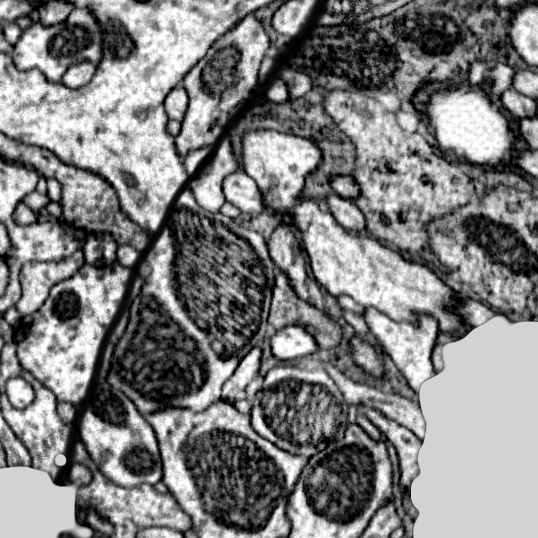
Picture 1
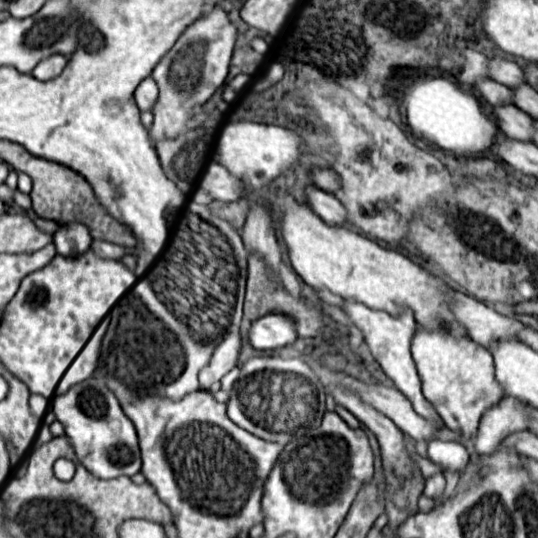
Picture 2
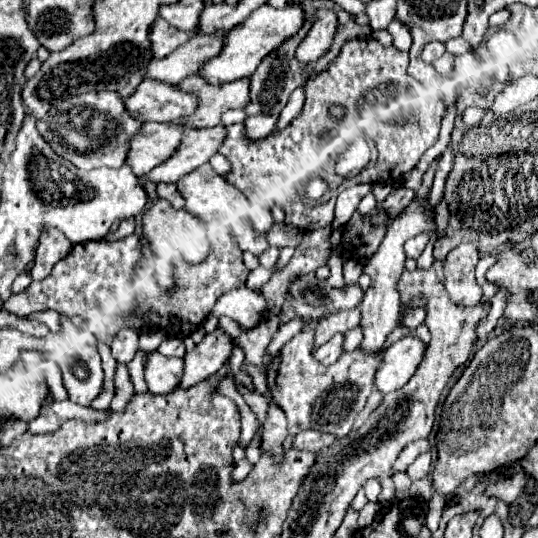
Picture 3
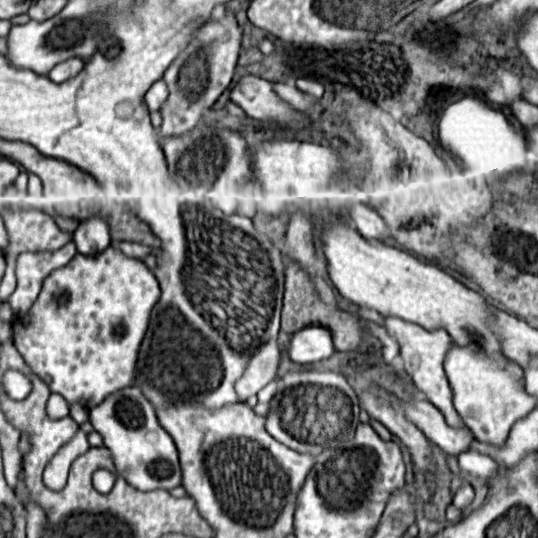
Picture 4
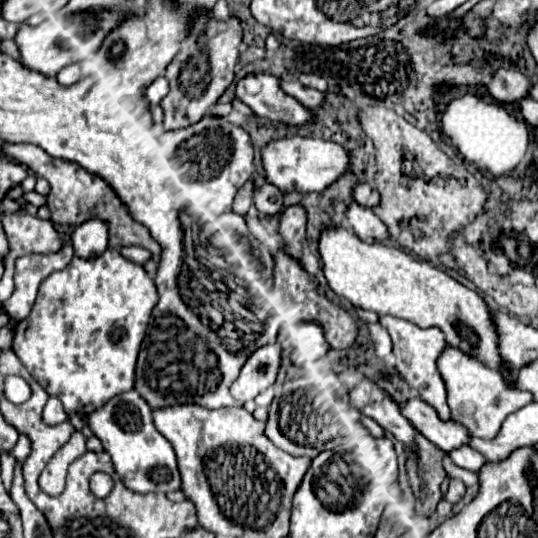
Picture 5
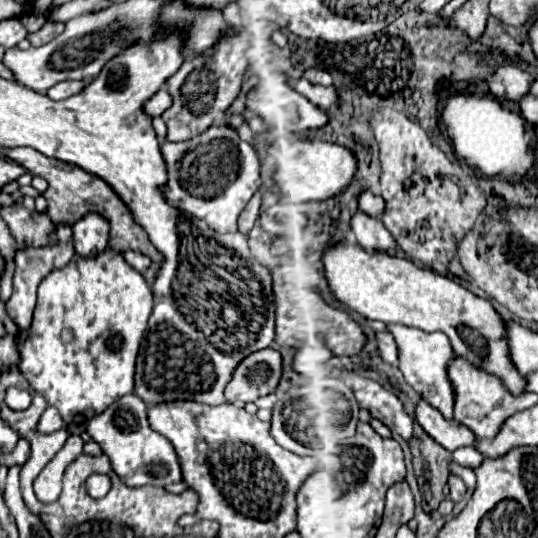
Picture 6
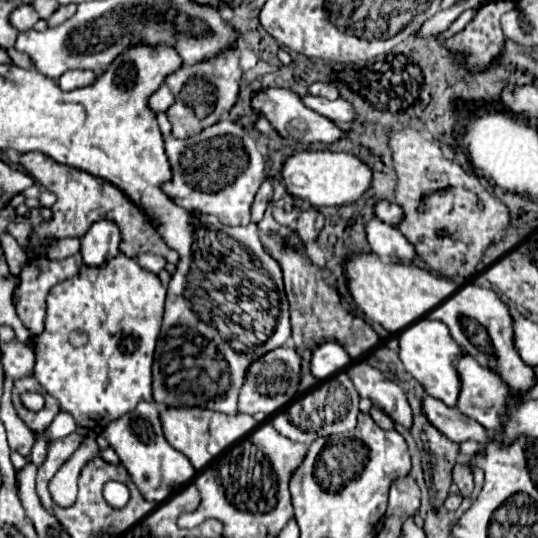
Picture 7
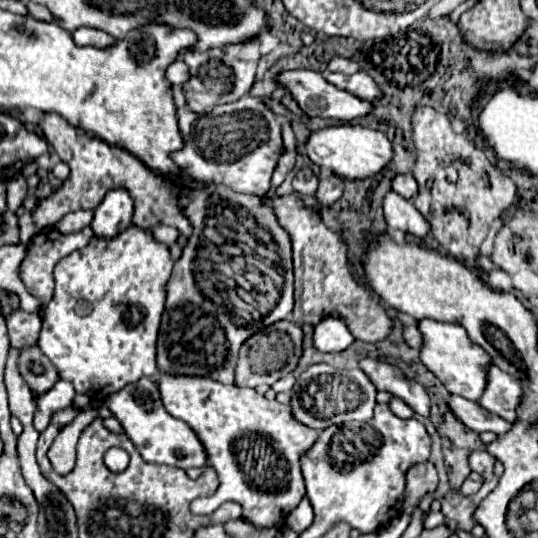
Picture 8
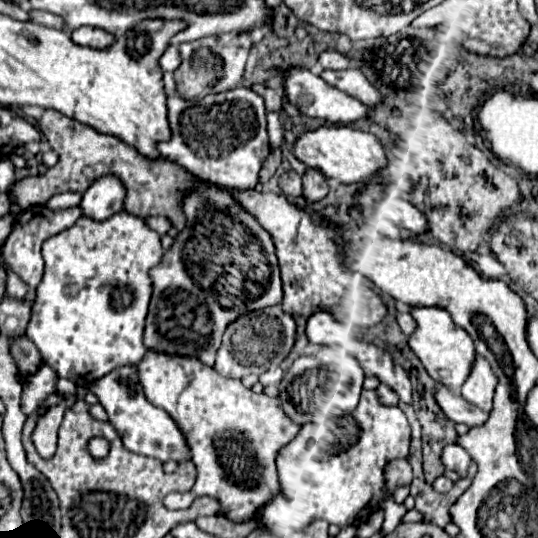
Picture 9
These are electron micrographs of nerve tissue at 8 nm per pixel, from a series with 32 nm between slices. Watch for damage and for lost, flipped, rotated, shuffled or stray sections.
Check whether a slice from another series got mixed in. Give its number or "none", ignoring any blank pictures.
3

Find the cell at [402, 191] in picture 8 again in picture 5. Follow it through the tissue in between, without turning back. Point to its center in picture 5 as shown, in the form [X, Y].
[364, 195]

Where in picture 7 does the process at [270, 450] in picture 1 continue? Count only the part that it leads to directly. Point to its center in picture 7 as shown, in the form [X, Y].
[248, 490]

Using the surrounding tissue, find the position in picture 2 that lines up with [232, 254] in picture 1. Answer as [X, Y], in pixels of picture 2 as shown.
[204, 244]

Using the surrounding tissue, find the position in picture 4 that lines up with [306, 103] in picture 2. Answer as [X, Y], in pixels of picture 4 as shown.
[342, 122]

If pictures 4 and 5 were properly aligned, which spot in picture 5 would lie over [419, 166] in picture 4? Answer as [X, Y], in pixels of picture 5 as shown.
[421, 160]

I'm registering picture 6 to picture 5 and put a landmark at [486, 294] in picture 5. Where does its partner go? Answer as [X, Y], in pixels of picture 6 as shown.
[489, 298]

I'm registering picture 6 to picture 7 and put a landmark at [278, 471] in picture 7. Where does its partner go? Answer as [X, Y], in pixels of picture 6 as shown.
[282, 478]

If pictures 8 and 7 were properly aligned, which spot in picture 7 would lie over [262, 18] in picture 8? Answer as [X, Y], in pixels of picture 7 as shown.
[240, 36]

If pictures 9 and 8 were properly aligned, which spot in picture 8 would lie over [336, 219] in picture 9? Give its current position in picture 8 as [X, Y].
[353, 216]

